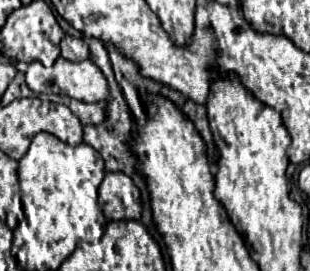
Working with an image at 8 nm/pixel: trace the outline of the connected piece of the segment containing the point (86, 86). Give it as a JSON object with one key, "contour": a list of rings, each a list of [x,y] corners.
{"contour":[[[57,58],[55,64],[49,68],[45,68],[41,62],[31,62],[27,72],[25,72],[25,80],[33,92],[61,94],[61,96],[71,96],[75,100],[83,100],[83,102],[99,102],[99,100],[105,100],[109,96],[105,76],[91,60],[69,62],[65,58]]]}

